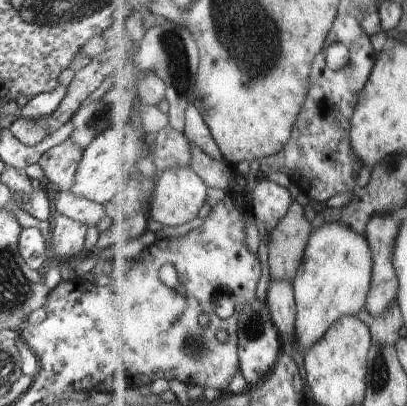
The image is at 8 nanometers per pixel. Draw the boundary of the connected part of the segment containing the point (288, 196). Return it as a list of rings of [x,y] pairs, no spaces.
[[[260,176],[259,184],[250,195],[250,204],[255,207],[259,225],[273,225],[287,217],[296,198],[290,188]]]

